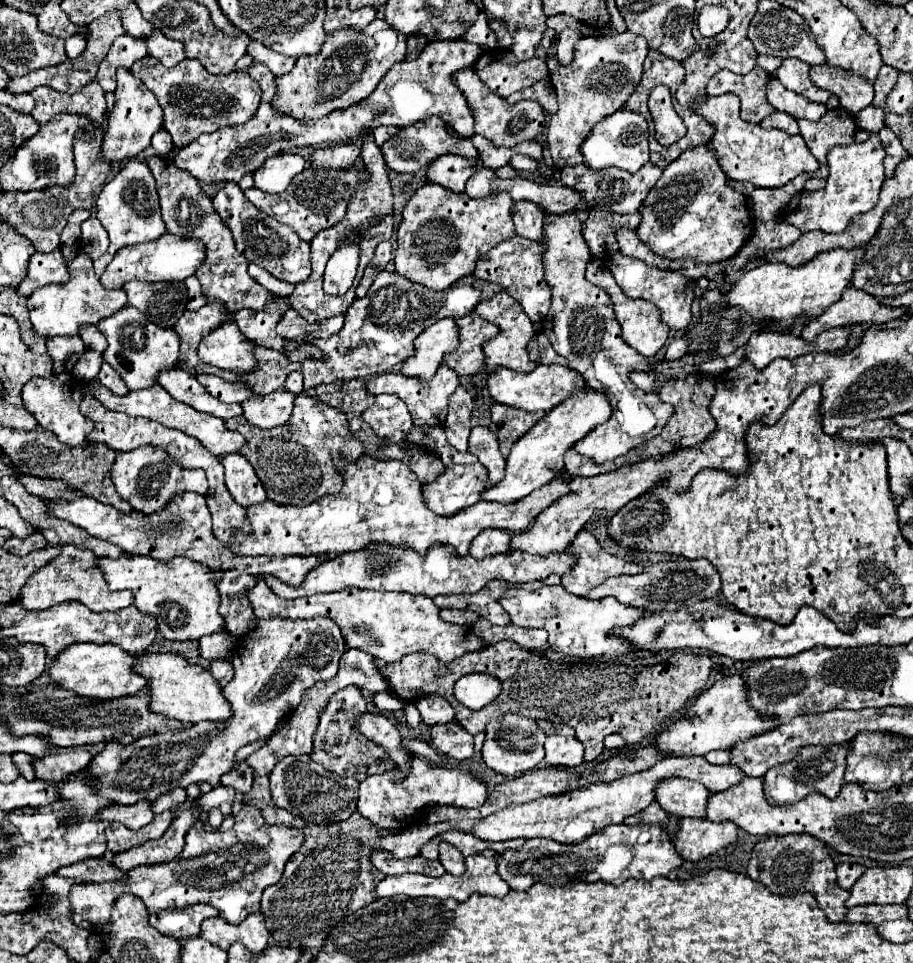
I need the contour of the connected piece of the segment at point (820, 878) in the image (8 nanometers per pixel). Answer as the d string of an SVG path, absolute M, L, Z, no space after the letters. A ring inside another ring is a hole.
M809 833L783 837L773 835L757 841L747 865L747 875L779 895L797 895L801 891L813 891L819 907L831 921L843 921L847 915L845 901L849 897L849 891L837 885L835 861L829 855L825 843L821 843L817 837Z

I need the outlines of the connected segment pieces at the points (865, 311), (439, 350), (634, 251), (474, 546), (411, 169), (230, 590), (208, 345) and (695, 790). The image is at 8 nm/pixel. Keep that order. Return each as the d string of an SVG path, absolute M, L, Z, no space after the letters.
M847 287L847 291L843 291L843 295L837 303L827 307L827 311L823 315L815 317L807 327L803 327L801 337L805 341L811 341L827 329L843 327L843 325L851 325L851 323L883 325L883 323L887 323L887 307L881 305L869 293L863 293L855 287Z
M439 319L415 339L415 353L399 365L399 373L431 379L443 357L459 347L459 329L453 319Z
M619 231L619 249L621 249L623 255L633 257L633 259L643 259L645 257L641 253L641 243L639 243L635 231Z
M483 529L471 543L469 553L475 559L483 559L495 553L505 553L509 549L511 535L503 529Z
M427 117L419 123L415 123L413 127L405 127L399 131L399 135L391 137L383 147L381 147L381 153L383 153L383 159L385 159L385 165L395 171L395 173L415 173L419 171L421 167L429 165L433 159L445 155L445 153L457 153L457 155L463 155L463 157L477 157L477 149L473 147L473 143L459 143L455 141L451 135L447 135L445 131L445 123L441 117Z
M213 571L213 581L219 591L223 605L225 629L231 635L245 635L257 627L257 619L251 615L247 591L256 583L256 577L231 571Z
M235 323L221 325L205 335L199 343L199 359L237 373L245 373L255 367L251 341L243 337Z
M681 777L661 779L655 787L657 803L667 813L673 813L679 817L703 819L707 795L709 791L701 783L691 779L681 779Z

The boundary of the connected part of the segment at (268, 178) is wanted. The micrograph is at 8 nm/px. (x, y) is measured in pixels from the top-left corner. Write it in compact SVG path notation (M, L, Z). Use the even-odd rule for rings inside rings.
M283 153L267 159L261 169L255 171L255 187L265 193L283 193L291 179L305 169L305 159L301 155Z

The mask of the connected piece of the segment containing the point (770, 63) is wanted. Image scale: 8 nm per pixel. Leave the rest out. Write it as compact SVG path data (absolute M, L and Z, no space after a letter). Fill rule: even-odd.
M759 55L757 57L757 65L761 67L761 69L765 69L767 73L775 73L777 71L777 67L780 67L783 59L780 57L771 57L771 55Z

